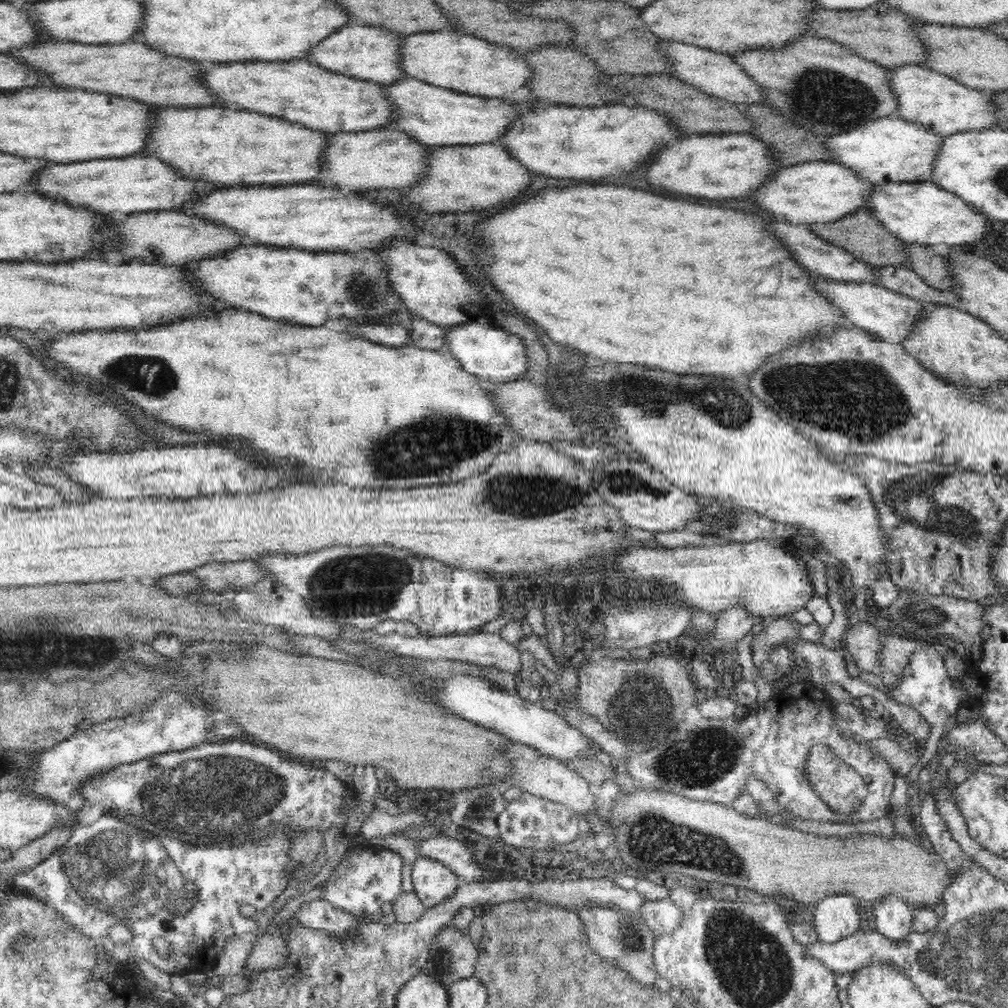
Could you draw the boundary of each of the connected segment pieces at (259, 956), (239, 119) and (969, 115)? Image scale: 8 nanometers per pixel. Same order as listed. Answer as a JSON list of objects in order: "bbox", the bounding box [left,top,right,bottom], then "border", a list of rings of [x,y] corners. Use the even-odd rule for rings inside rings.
[{"bbox":[243,932,290,975],"border":[[[269,932],[257,938],[257,943],[253,946],[252,952],[244,964],[245,973],[243,975],[260,974],[273,968],[282,968],[290,962],[288,945],[281,933]]]},{"bbox":[142,106,332,188],"border":[[[216,106],[216,107],[164,107],[153,120],[153,127],[149,134],[149,143],[147,149],[142,154],[154,156],[171,164],[177,168],[183,176],[188,178],[204,178],[211,181],[218,188],[229,188],[236,186],[266,186],[272,187],[277,185],[292,185],[294,183],[311,184],[318,178],[318,175],[323,171],[323,154],[325,148],[329,143],[329,136],[332,132],[324,132],[323,130],[316,130],[308,128],[303,124],[293,123],[292,121],[280,118],[278,116],[266,116],[262,112],[252,112],[251,110],[236,110],[231,107]]]},{"bbox":[889,64,1003,136],"border":[[[921,64],[889,69],[889,80],[901,106],[895,116],[930,128],[940,136],[999,128],[1003,121],[994,92],[968,88],[960,81]]]}]

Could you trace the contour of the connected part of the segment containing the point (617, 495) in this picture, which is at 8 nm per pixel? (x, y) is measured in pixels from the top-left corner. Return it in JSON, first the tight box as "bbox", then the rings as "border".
{"bbox":[592,456,704,533],"border":[[[620,456],[616,462],[592,471],[603,500],[618,508],[620,517],[628,526],[636,526],[652,533],[670,532],[682,530],[702,516],[704,506],[700,506],[694,494],[686,494],[660,470],[656,472],[654,468],[646,468],[640,462],[630,462],[626,456]]]}

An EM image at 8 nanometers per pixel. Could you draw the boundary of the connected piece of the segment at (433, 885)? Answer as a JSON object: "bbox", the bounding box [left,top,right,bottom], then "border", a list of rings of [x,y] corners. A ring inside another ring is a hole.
{"bbox":[412,858,460,909],"border":[[[416,858],[412,870],[415,893],[427,909],[444,902],[460,885],[453,870],[430,858]]]}

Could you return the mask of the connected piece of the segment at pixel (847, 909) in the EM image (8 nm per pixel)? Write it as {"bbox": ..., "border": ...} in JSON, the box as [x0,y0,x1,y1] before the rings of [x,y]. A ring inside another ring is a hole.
{"bbox":[813,894,860,943],"border":[[[836,894],[816,902],[813,926],[817,938],[834,943],[852,936],[860,928],[860,901],[849,894]]]}

